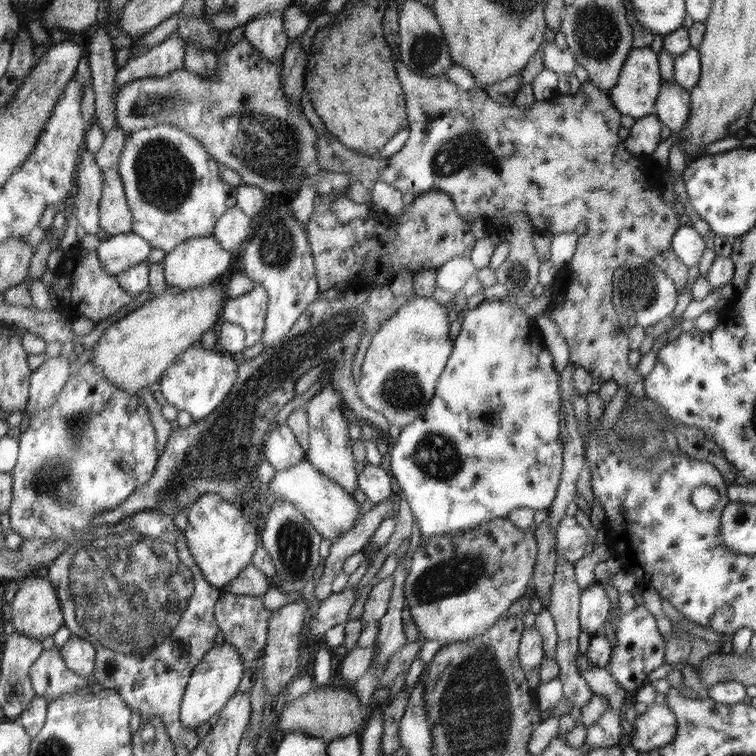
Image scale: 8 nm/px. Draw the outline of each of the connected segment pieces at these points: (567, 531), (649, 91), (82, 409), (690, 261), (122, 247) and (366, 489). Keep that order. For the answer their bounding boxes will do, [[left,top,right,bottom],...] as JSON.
[[555,516,590,564],[607,48,660,118],[8,362,157,540],[671,225,706,266],[96,230,152,276],[359,462,392,504]]

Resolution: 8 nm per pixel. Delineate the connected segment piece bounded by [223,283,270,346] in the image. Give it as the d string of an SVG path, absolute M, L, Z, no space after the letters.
M255 283L251 291L223 303L223 318L241 326L245 330L245 343L254 346L263 338L269 304L267 290L260 283Z

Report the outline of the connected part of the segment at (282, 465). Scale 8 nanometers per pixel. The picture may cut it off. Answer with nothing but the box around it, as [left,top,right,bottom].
[264,424,306,471]

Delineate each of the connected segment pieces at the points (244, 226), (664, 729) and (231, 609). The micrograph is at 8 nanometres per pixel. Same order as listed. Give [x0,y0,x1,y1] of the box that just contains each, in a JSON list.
[[213,204,254,254],[629,703,677,753],[215,592,272,676]]

